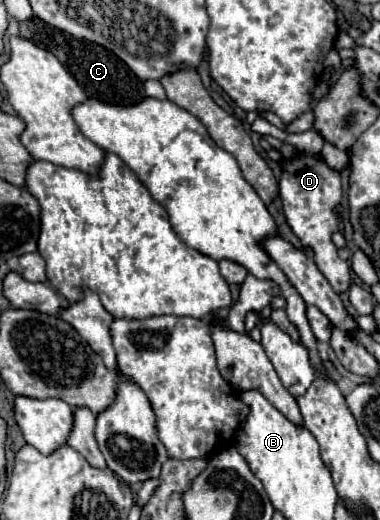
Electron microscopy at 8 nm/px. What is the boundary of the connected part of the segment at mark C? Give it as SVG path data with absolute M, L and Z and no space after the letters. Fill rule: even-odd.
M32 19L32 21L22 23L20 35L24 39L32 39L32 31L34 31L34 43L42 49L48 49L74 75L74 79L82 85L82 89L88 97L92 97L92 99L96 97L98 101L110 103L110 105L134 105L134 103L140 103L142 99L146 99L142 81L110 51L106 51L94 43L78 41L64 31L48 27L40 19Z

